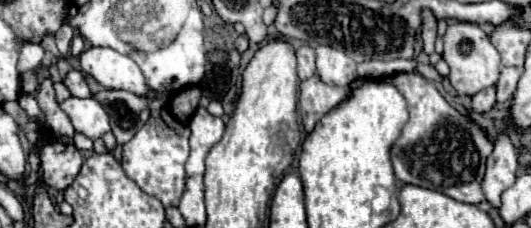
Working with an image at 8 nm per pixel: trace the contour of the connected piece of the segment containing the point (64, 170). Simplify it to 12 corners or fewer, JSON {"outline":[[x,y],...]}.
{"outline":[[50,141],[40,153],[44,183],[64,191],[76,179],[82,155]]}

